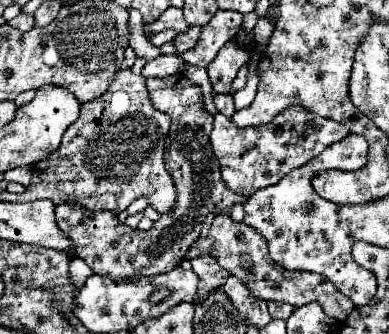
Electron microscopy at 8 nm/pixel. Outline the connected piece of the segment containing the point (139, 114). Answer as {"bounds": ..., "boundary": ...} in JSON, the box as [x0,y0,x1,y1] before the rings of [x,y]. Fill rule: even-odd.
{"bounds":[20,70,176,214],"boundary":[[[118,70],[102,98],[84,102],[80,118],[66,130],[58,150],[32,166],[32,184],[20,194],[22,202],[48,198],[54,204],[74,202],[88,210],[124,212],[132,200],[144,196],[150,206],[166,214],[174,208],[176,186],[164,168],[164,142],[170,118],[152,108],[142,74]]]}

